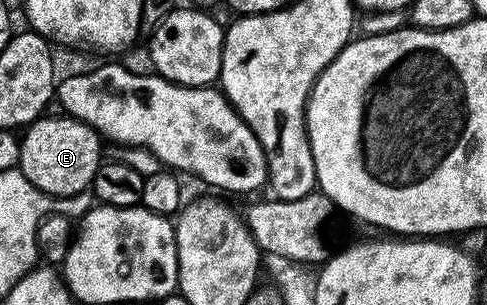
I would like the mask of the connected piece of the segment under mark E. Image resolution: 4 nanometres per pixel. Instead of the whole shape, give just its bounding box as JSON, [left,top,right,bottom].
[18,116,101,198]

